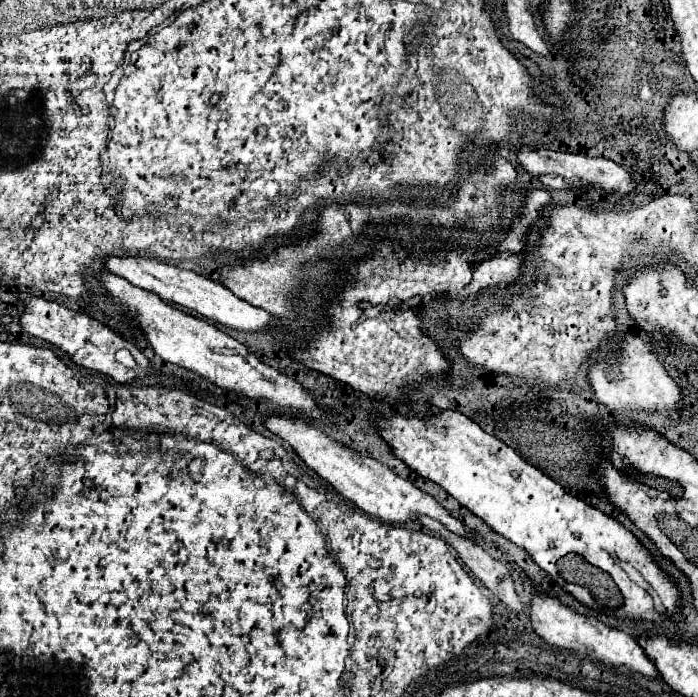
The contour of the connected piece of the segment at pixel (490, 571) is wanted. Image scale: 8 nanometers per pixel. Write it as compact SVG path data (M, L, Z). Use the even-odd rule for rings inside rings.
M417 517L419 523L423 523L429 531L433 531L435 535L439 535L447 545L451 545L457 553L459 559L465 563L465 567L469 567L469 571L497 597L501 599L509 609L521 613L523 611L523 603L515 593L513 587L513 579L507 571L507 567L503 563L499 563L497 559L493 559L487 551L483 551L479 545L475 545L471 539L451 533L447 527L443 527L439 521L431 519L431 517Z

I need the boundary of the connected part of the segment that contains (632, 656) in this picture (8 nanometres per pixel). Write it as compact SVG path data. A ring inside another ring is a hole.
M533 597L531 607L529 607L529 619L531 619L533 631L551 645L557 645L561 649L571 649L581 655L589 655L601 663L609 663L609 665L617 665L617 667L625 665L627 669L639 671L645 677L659 677L655 665L645 657L643 649L637 645L637 641L631 635L627 635L619 629L611 629L611 627L603 625L601 621L597 621L595 617L579 615L573 609L565 607L559 599Z

